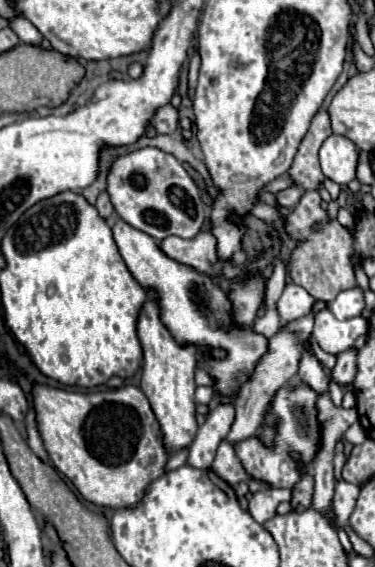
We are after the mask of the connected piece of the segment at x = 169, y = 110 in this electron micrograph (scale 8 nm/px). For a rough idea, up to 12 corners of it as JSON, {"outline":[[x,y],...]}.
{"outline":[[172,104],[158,108],[152,126],[158,134],[174,134],[178,110]]}

